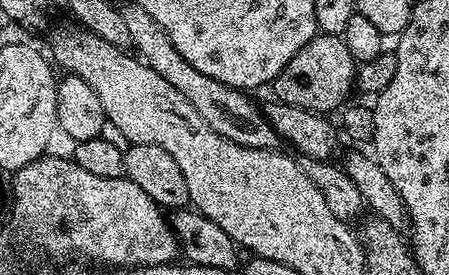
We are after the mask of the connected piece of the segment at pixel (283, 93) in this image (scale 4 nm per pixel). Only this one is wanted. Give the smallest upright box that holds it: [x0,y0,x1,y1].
[271,33,358,115]

